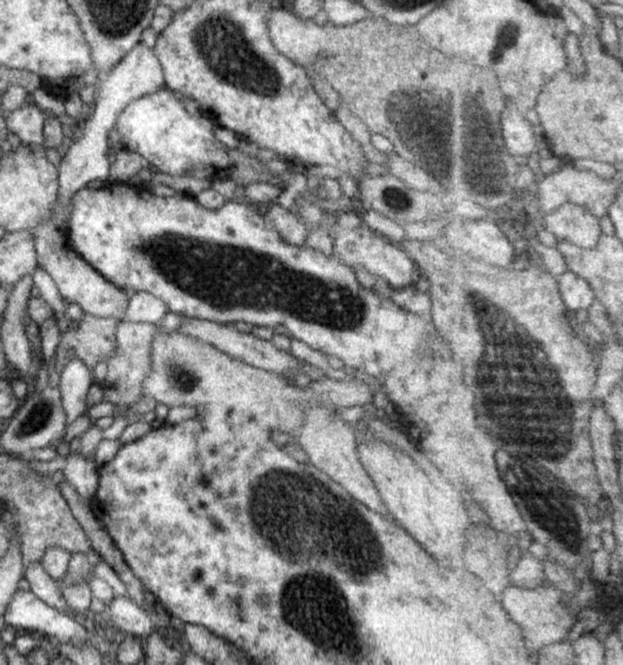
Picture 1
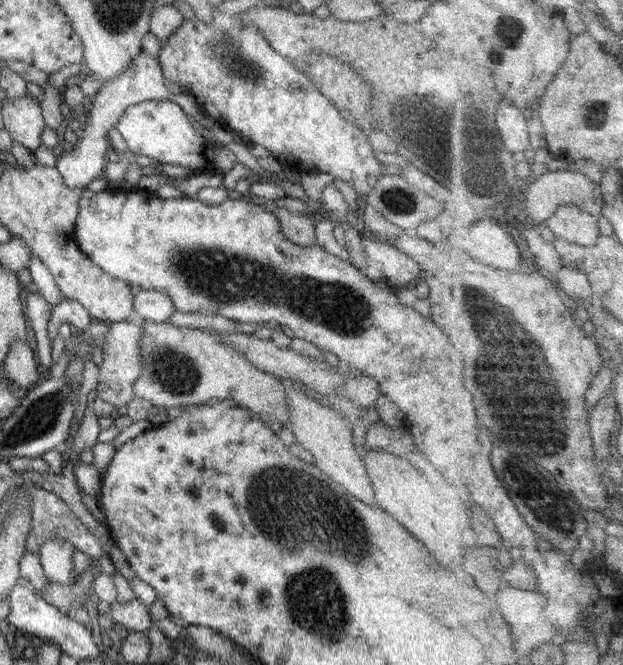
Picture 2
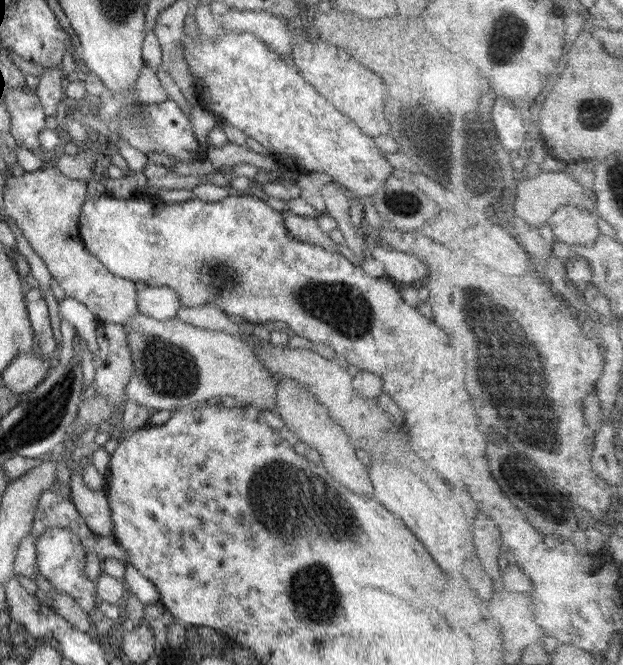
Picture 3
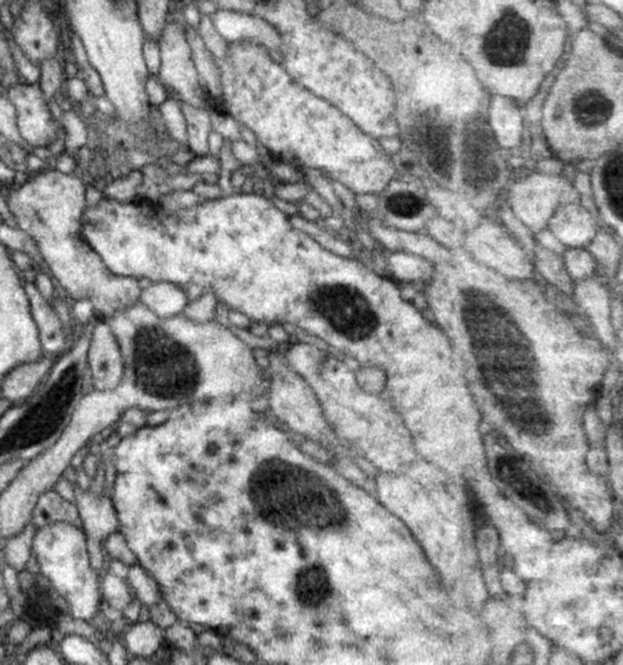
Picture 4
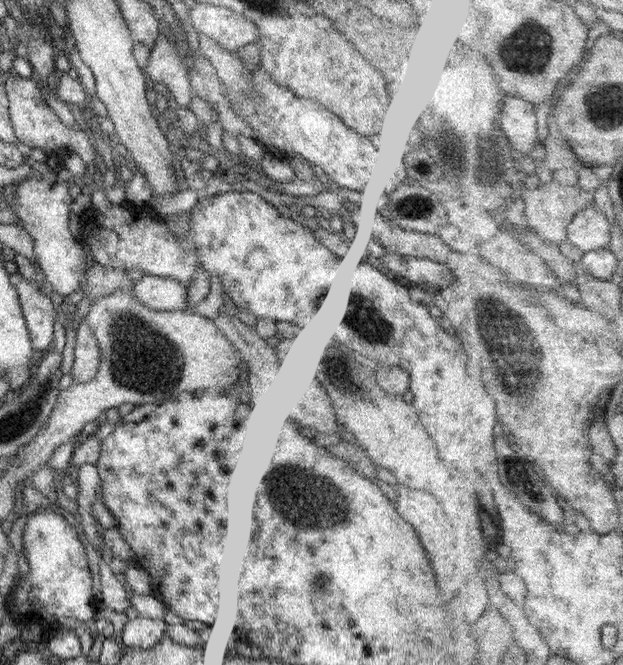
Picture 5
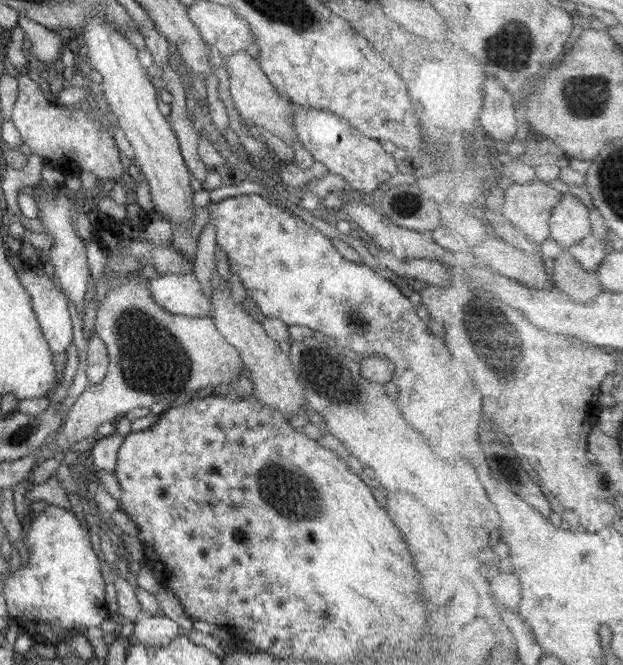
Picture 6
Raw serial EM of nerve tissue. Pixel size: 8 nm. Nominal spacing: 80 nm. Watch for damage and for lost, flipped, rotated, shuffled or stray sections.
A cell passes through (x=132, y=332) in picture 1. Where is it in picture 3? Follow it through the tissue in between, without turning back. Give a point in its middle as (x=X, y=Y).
(x=113, y=364)

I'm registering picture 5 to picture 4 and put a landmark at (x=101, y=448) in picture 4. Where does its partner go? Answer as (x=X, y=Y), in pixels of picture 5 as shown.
(x=85, y=443)

